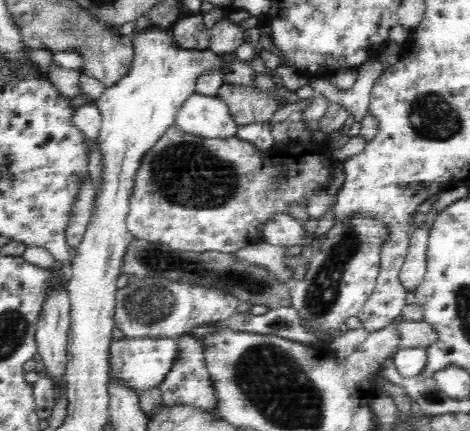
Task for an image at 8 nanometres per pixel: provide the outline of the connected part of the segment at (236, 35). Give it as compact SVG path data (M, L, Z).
M229 16L220 18L209 26L209 45L207 50L223 57L230 57L244 41L245 30L237 26Z

